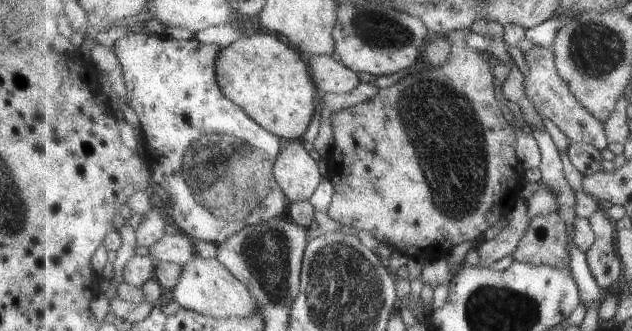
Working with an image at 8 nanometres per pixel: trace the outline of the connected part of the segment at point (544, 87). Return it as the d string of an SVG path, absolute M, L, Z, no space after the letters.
M533 45L529 51L524 52L524 58L530 67L524 77L524 92L539 116L553 122L572 142L590 144L601 150L607 148L609 140L605 134L604 122L577 100L569 83L559 74L554 47Z

